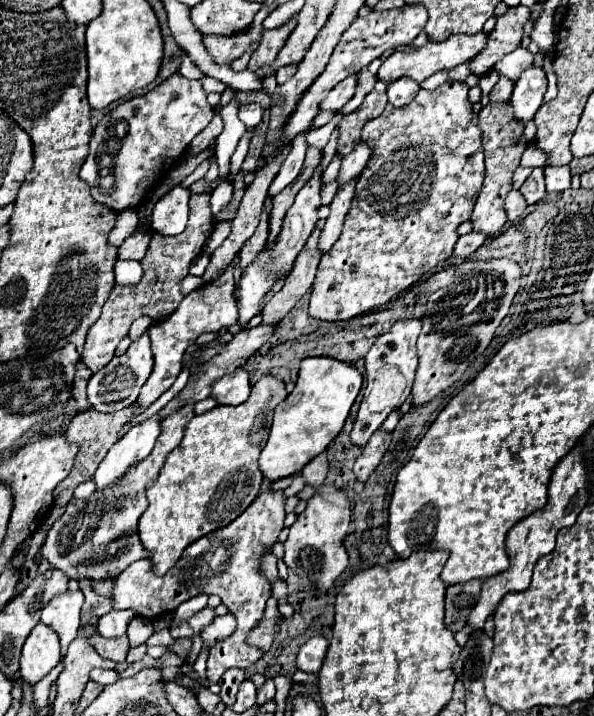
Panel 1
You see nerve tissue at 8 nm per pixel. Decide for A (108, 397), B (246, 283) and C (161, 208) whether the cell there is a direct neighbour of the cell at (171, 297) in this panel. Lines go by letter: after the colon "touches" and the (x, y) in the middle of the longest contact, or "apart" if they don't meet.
A: touches (104, 366)
B: apart
C: touches (182, 230)

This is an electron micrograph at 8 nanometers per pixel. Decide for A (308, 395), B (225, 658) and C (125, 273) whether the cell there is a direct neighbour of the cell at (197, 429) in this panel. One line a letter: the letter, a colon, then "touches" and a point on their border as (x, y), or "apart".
A: touches (268, 436)
B: touches (196, 540)
C: apart

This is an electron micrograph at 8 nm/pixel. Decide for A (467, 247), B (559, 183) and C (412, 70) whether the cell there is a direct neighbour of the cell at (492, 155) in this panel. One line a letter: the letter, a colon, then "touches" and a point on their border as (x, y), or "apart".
A: touches (480, 233)
B: apart
C: apart

